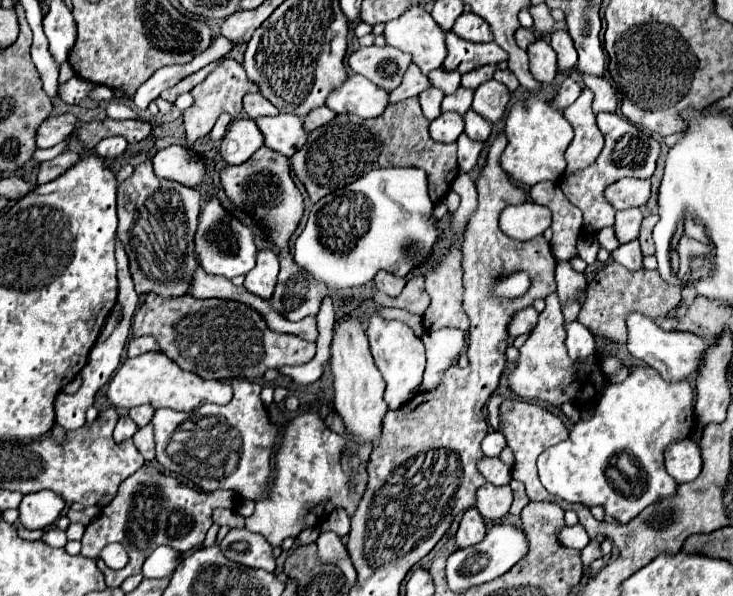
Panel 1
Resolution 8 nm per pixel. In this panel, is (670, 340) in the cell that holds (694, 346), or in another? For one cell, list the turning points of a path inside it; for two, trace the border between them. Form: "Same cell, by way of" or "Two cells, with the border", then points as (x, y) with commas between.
Same cell, by way of (682, 345)

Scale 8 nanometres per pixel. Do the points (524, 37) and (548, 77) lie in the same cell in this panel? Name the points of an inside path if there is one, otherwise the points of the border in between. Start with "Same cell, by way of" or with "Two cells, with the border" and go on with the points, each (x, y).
Two cells, with the border (527, 50), (527, 48), (532, 43), (535, 43), (537, 41), (538, 36)

